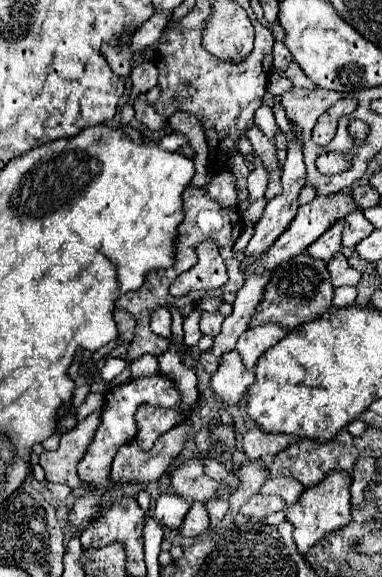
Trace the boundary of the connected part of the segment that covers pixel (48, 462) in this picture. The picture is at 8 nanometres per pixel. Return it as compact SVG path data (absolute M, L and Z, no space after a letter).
M93 411L73 431L67 431L65 435L61 435L61 443L55 451L41 453L39 465L45 469L47 481L63 483L63 485L71 485L71 483L83 485L83 481L77 475L75 465L83 457L99 423L101 423L101 411Z

